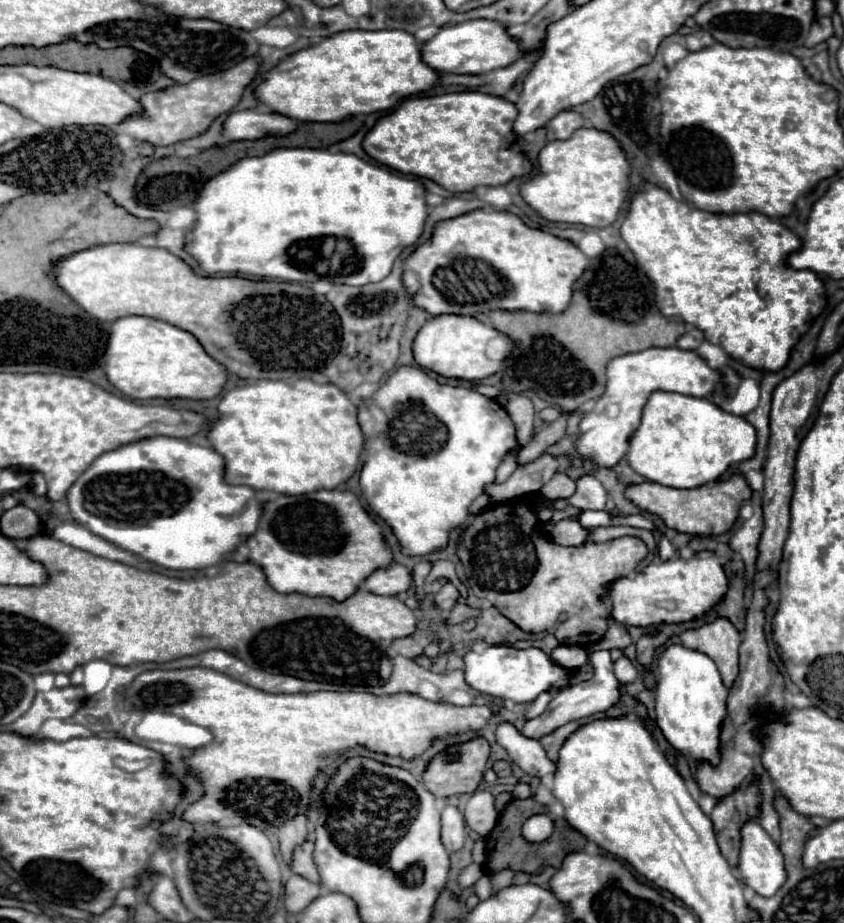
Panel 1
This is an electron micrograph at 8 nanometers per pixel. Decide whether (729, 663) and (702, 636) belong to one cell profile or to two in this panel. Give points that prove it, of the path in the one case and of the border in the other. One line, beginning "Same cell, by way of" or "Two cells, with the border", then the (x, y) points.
Same cell, by way of (719, 648)

